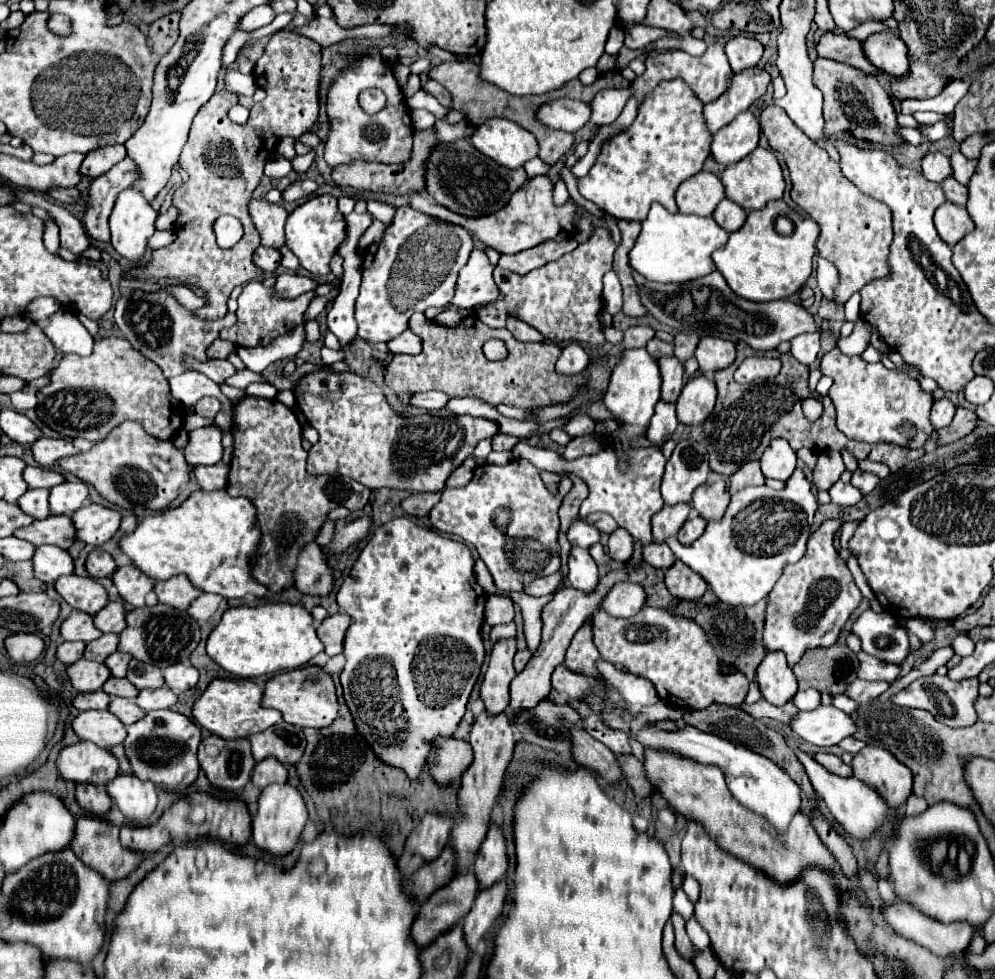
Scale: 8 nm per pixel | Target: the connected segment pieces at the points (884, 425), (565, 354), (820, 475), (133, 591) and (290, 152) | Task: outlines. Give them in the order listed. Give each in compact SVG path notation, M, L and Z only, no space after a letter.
M832 349L822 357L820 371L822 375L828 375L834 379L834 385L830 387L828 397L832 399L836 407L838 429L848 439L858 439L858 441L868 441L868 443L878 443L884 439L886 443L896 443L902 447L916 449L916 447L922 447L928 435L934 431L930 423L930 409L934 405L934 397L926 393L916 379L910 379L908 375L900 371L890 371L882 363L866 363L860 357L848 357L838 349Z
M570 343L564 347L560 359L556 361L556 371L572 377L582 373L588 363L590 363L590 355L584 351L584 347L580 343Z
M822 453L818 455L818 463L812 471L812 481L816 485L816 489L830 489L840 475L844 473L844 463L838 461L838 457L834 457L834 453Z
M134 565L116 569L116 573L112 575L112 581L118 587L118 593L122 595L122 599L132 603L134 607L144 605L146 593L152 591L152 587L156 583L146 573L140 573L140 569L134 569Z
M291 137L280 139L276 146L276 152L291 161L296 156L294 149L295 140L295 138Z

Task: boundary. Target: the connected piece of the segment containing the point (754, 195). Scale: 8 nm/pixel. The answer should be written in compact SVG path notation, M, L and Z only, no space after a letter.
M756 147L750 155L746 155L742 161L734 163L732 167L726 167L720 175L720 181L724 185L726 197L734 203L738 203L746 211L762 209L768 201L772 199L782 199L784 193L784 177L778 159L774 157L772 151Z

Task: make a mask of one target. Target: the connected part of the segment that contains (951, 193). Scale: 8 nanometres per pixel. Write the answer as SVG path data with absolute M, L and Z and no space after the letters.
M948 177L944 183L942 183L942 189L944 189L944 195L948 201L956 203L956 205L966 205L966 199L968 199L968 187L960 185L954 177Z

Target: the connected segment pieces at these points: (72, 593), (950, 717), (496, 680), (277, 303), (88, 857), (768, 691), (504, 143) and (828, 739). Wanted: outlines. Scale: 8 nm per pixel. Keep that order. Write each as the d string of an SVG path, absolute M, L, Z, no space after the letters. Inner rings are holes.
M64 575L54 583L54 587L66 603L90 615L96 615L108 603L106 589L92 577Z
M928 675L912 681L904 691L892 697L892 703L902 707L916 707L930 711L940 723L948 727L968 727L976 723L976 709L974 701L978 699L978 679L964 679L964 681L950 681L948 677Z
M516 637L498 639L492 647L488 671L480 685L480 695L484 699L484 705L492 715L502 713L508 707L508 689L510 681L516 675L512 665L514 655L516 655Z
M250 281L248 285L244 285L240 297L238 297L238 321L236 325L232 325L230 329L222 329L220 337L226 341L236 343L238 347L258 347L258 345L268 345L270 341L274 341L276 337L288 333L290 329L294 329L296 325L304 323L304 313L308 309L308 305L312 303L312 299L316 297L314 291L308 291L292 301L288 299L274 299L272 291L266 289L260 281Z
M84 815L84 817L80 817L76 821L76 835L74 835L70 847L88 867L94 867L110 883L130 875L144 859L144 853L136 853L136 851L130 851L130 849L122 847L122 843L120 843L120 827L118 825L114 825L114 823L106 821L106 819L90 817L90 815ZM76 837L78 837L78 841L76 841Z
M768 653L758 667L756 681L762 697L774 705L786 705L798 691L796 677L786 663L784 653Z
M492 117L492 121L486 121L476 129L472 135L472 145L480 153L510 169L524 167L524 163L540 151L536 137L528 129L510 119L498 117Z
M822 705L814 711L800 711L790 727L804 741L820 747L834 747L842 739L856 733L856 723L852 717L832 705Z

